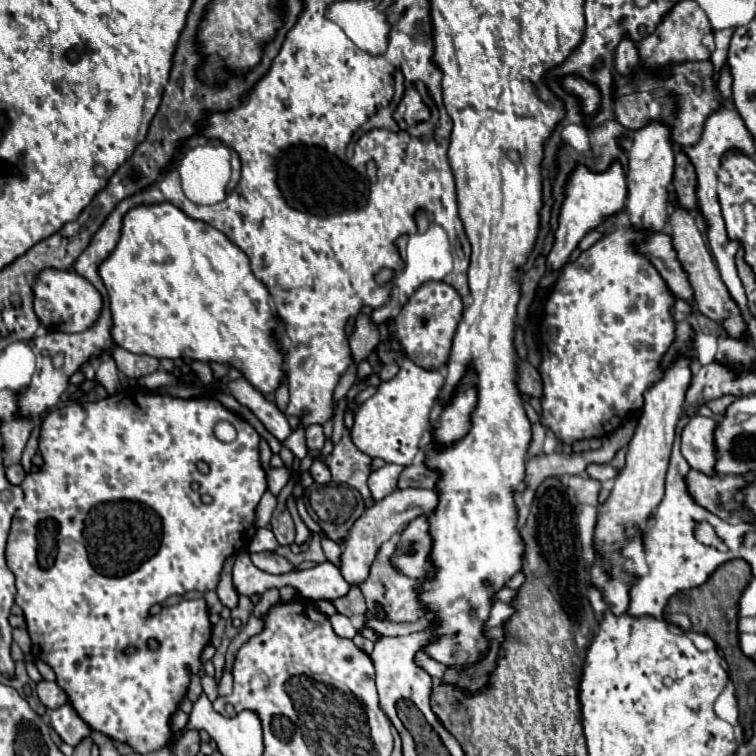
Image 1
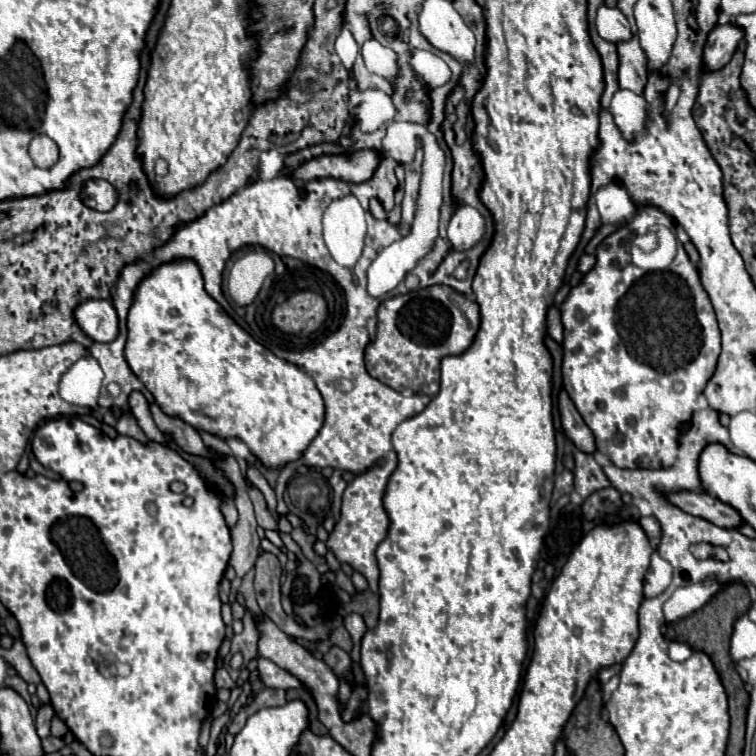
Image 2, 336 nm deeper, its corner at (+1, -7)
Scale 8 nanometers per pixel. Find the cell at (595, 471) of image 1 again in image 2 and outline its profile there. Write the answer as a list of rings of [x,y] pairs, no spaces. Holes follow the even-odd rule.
[[[681,491],[681,493],[671,493],[669,501],[691,515],[703,517],[725,529],[739,529],[743,525],[743,519],[737,509],[719,501],[717,497],[711,497],[709,493]]]

